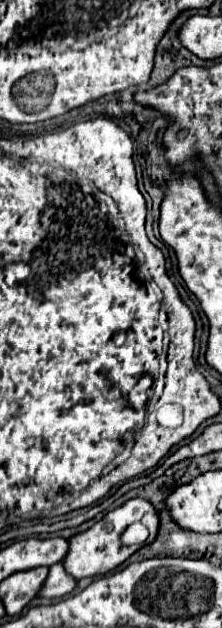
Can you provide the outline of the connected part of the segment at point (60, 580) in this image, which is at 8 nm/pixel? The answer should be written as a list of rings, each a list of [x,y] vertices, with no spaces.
[[[57,563],[57,565],[49,567],[49,575],[39,589],[39,597],[63,597],[63,595],[71,593],[75,585],[77,585],[77,581],[65,573],[63,563]]]

